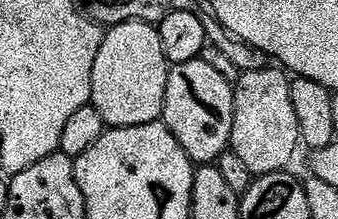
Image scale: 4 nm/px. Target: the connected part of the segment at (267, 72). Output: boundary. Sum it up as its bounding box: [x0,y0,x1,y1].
[229,66,302,177]

